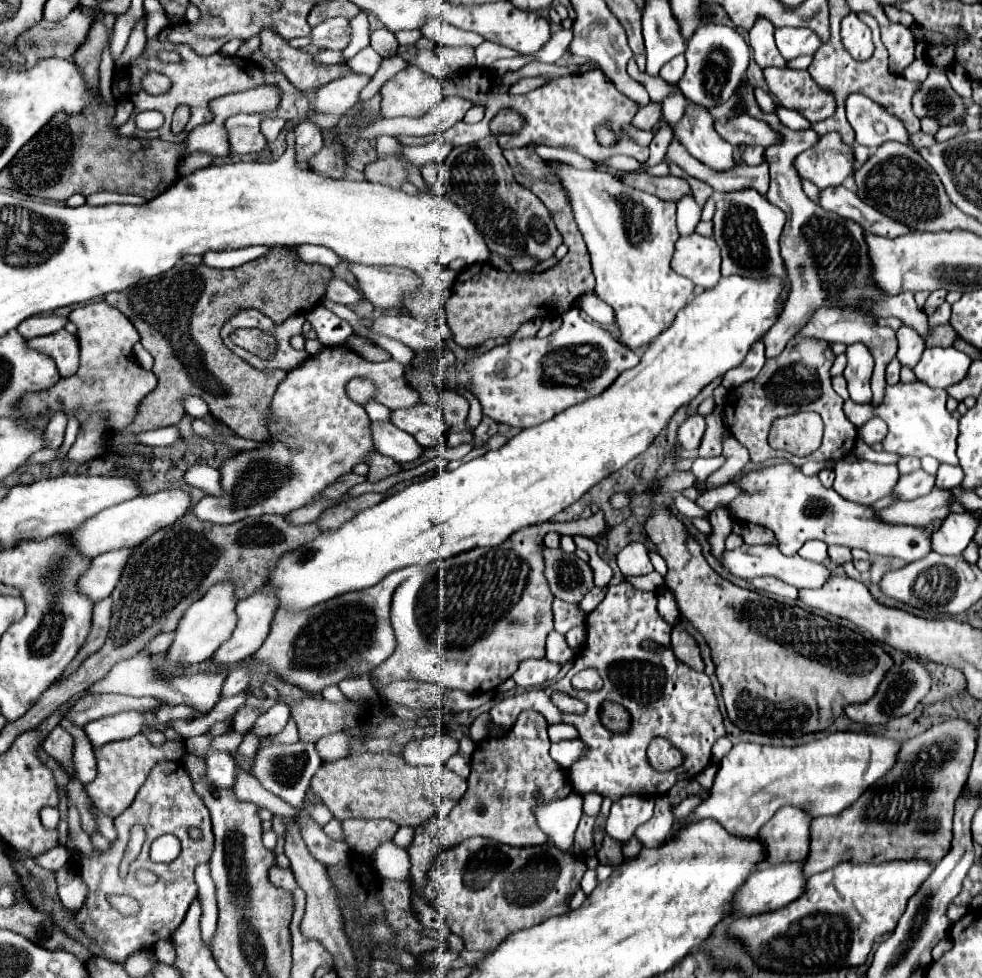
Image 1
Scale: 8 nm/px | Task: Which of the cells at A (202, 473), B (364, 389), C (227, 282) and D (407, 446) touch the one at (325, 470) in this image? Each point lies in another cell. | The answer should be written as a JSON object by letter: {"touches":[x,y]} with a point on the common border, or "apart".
{"A":{"touches":[220,485]},"B":{"touches":[362,378]},"C":{"touches":[269,407]},"D":{"touches":[372,437]}}

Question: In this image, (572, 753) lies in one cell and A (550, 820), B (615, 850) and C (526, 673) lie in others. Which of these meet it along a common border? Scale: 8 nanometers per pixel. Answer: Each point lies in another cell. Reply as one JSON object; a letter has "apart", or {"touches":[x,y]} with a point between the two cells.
{"A":"apart","B":"apart","C":"apart"}

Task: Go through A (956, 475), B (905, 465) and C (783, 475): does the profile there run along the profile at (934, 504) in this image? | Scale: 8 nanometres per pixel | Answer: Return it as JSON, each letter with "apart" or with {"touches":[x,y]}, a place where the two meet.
{"A":{"touches":[942,486]},"B":"apart","C":{"touches":[895,523]}}

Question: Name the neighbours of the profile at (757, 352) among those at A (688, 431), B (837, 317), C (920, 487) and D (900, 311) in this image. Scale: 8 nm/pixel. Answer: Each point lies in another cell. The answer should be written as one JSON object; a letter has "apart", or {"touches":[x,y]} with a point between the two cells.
{"A":"apart","B":"apart","C":"apart","D":{"touches":[764,348]}}

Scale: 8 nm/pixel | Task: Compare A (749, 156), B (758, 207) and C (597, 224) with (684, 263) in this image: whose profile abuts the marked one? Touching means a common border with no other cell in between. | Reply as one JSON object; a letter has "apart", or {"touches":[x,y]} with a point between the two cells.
{"A":"apart","B":{"touches":[720,254]},"C":{"touches":[675,270]}}

